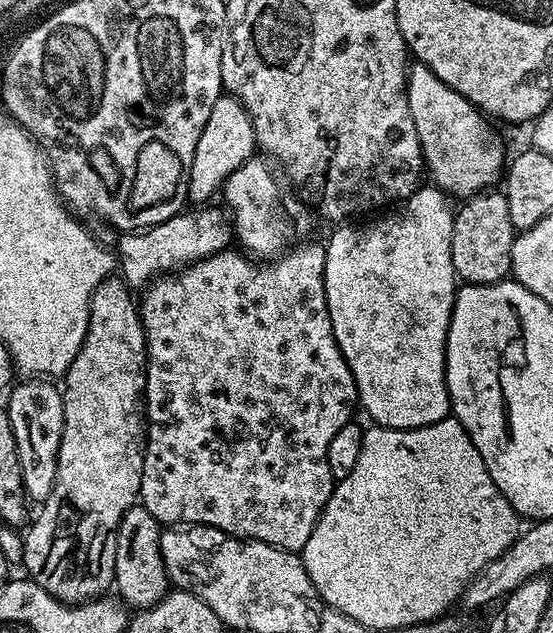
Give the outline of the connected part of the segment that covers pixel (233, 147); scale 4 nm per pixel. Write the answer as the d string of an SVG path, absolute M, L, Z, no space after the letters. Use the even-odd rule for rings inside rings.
M223 93L222 97L212 104L212 116L208 116L208 124L204 124L204 132L200 132L200 140L196 144L196 156L192 160L188 191L191 203L206 204L213 194L221 191L226 178L236 172L252 157L256 150L252 120L244 108L244 104L234 95Z

